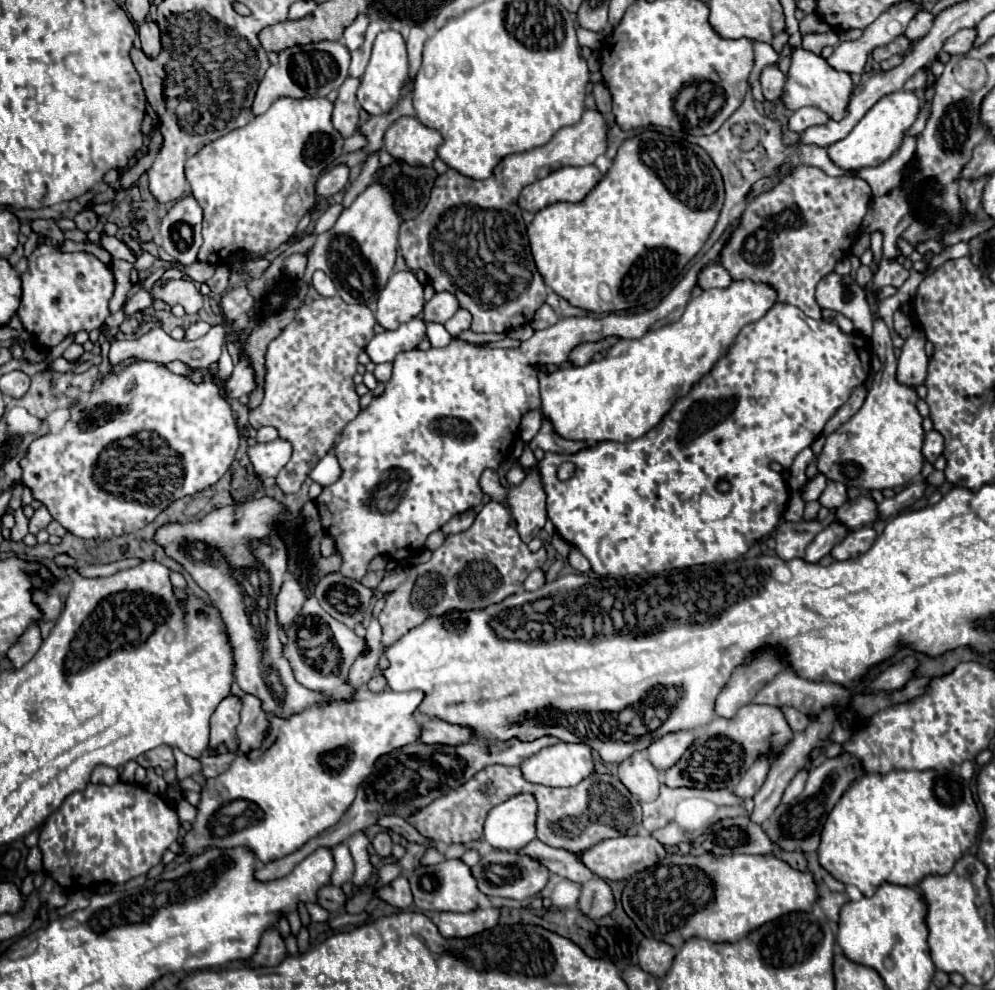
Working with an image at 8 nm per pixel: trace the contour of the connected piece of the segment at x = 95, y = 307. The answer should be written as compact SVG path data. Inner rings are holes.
M38 244L36 250L28 258L28 270L20 276L22 278L22 304L18 308L20 322L28 334L34 336L36 344L44 350L50 350L58 346L64 338L70 334L76 334L80 330L96 330L104 324L104 320L110 316L108 304L116 288L114 272L108 264L100 262L96 256L88 252L62 252L58 246Z

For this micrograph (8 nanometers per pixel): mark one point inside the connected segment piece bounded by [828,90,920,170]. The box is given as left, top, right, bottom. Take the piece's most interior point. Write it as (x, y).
(879, 135)

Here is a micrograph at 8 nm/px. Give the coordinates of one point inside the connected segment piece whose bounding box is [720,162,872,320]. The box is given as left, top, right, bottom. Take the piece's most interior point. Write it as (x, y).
(791, 237)

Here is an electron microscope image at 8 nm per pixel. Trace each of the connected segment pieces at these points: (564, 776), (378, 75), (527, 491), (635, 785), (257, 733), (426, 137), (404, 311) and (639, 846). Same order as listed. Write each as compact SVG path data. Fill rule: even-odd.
M558 742L526 758L520 764L520 772L524 780L532 784L544 784L554 788L576 786L578 782L582 782L582 778L594 772L592 750L586 744Z
M396 30L380 32L374 40L372 58L366 66L366 72L360 78L360 88L358 88L360 106L372 116L382 116L382 114L390 112L392 106L396 106L402 96L402 86L404 86L406 78L408 78L408 56L406 56L404 38Z
M524 448L522 456L516 458L516 464L526 470L526 478L520 486L508 490L508 506L518 522L520 538L528 544L548 522L546 492L538 470L538 460L530 448Z
M644 750L634 752L618 764L618 778L634 796L638 796L640 802L652 802L658 796L658 770L650 764Z
M240 692L238 696L244 702L242 720L238 724L240 750L242 752L250 752L250 750L256 750L262 744L264 736L270 730L270 720L268 720L268 714L264 712L262 700L258 696L246 694L246 692Z
M402 116L384 134L386 150L410 166L432 166L442 146L442 136L418 122L418 118Z
M394 272L378 298L376 320L384 330L396 330L400 324L420 316L424 308L422 284L414 272Z
M622 836L622 838L612 838L612 840L602 840L596 846L584 850L578 854L580 862L592 870L596 876L604 880L624 880L630 874L636 874L638 870L644 870L648 866L654 866L666 856L664 846L652 838L652 836Z

